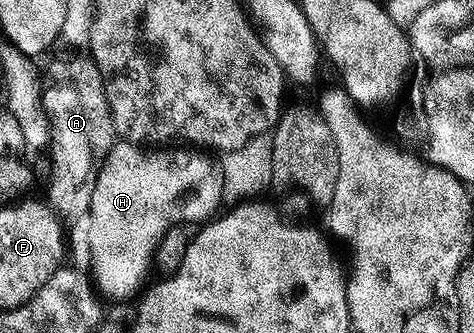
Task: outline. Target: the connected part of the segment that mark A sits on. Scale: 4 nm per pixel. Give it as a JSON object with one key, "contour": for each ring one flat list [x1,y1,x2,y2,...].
{"contour":[[91,54,64,55,46,71,43,97,49,118,52,153,52,180,48,183,47,202,61,220,80,219,89,214,96,184,98,160,107,155,109,141,117,138,110,105,106,101,104,78]]}

